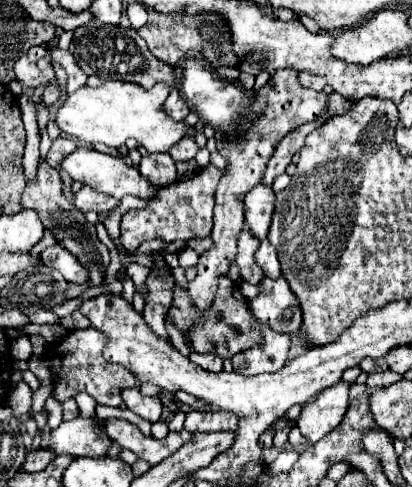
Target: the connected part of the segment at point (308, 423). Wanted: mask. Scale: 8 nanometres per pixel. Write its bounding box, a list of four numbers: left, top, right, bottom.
[296,382,348,444]

